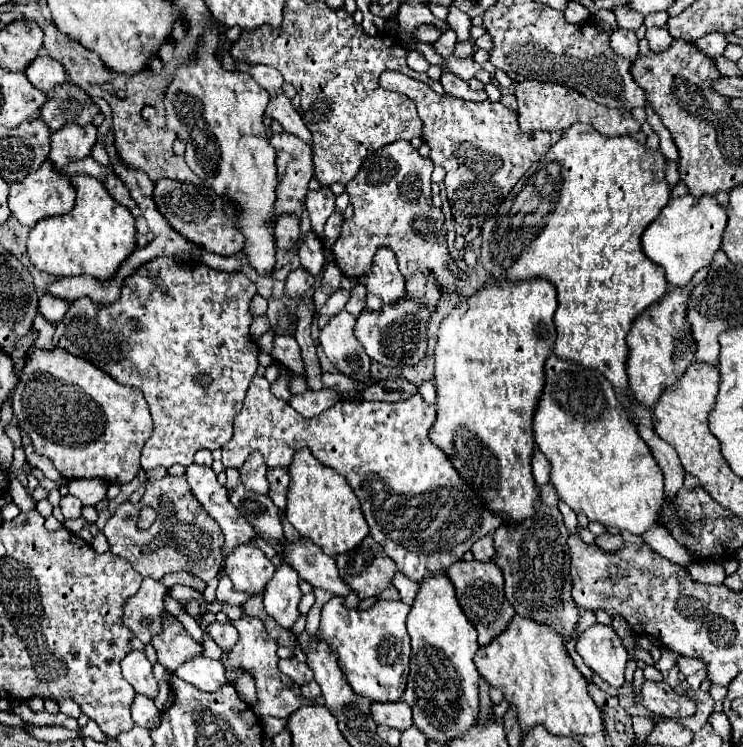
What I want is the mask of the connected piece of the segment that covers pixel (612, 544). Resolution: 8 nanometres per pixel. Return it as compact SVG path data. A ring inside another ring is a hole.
M606 533L602 537L596 537L596 545L606 553L618 553L624 547L624 539L622 539L622 535Z

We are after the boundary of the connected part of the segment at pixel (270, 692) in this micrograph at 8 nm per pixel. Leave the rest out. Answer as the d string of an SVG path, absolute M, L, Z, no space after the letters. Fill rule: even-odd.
M244 615L240 621L234 621L234 627L238 629L238 643L232 647L232 651L228 655L222 655L222 663L224 663L226 677L229 684L234 684L237 680L237 669L244 667L248 669L254 679L256 679L256 689L258 689L258 703L252 707L254 713L264 719L264 717L282 717L288 719L290 713L294 713L298 707L302 707L302 695L300 695L300 687L286 675L282 675L278 671L278 661L280 657L276 655L276 641L270 639L266 635L266 629L262 625L260 619Z

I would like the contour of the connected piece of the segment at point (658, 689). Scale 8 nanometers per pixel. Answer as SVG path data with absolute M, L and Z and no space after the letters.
M626 681L622 687L618 687L620 697L630 697L634 703L646 707L654 715L664 717L690 717L696 711L694 701L690 701L686 695L676 695L664 681L644 681L640 691L636 691L634 683Z

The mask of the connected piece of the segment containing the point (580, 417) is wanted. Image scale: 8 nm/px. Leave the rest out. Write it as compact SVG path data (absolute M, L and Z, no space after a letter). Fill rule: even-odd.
M556 355L546 361L546 387L534 415L534 439L540 451L550 459L552 473L550 483L556 487L560 499L576 513L584 513L588 521L602 523L604 527L616 527L618 531L630 531L642 535L660 523L660 511L664 501L664 477L646 441L638 435L630 423L620 401L614 395L612 385L596 371L588 371L578 363L564 363Z

